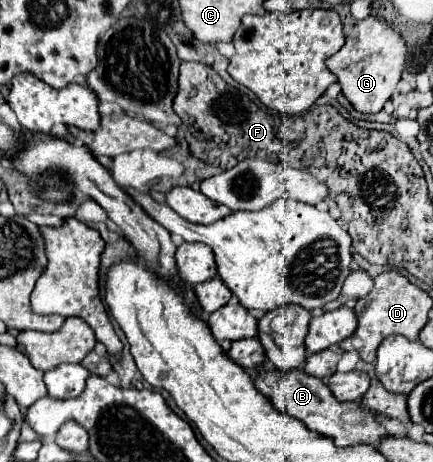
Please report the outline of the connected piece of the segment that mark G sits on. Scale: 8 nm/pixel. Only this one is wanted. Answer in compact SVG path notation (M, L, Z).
M364 18L354 24L354 38L346 38L346 44L332 58L326 60L328 70L338 78L342 94L362 114L376 114L384 108L396 90L406 60L406 44L402 36L384 20Z

